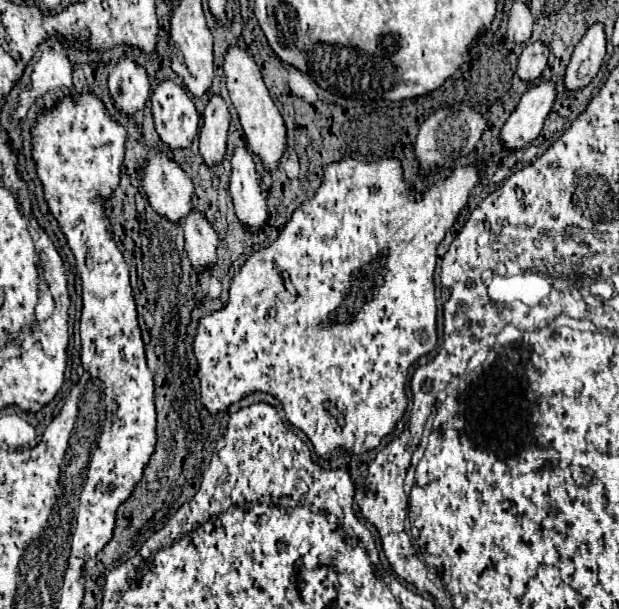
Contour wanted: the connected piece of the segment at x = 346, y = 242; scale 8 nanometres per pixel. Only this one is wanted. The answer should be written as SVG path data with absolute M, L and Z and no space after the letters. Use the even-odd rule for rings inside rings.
M344 158L336 164L326 166L326 180L318 188L316 196L308 202L304 202L298 210L294 210L292 218L280 232L280 236L262 252L250 256L246 264L236 274L228 304L210 314L204 316L198 324L198 332L194 338L194 354L198 358L198 378L202 386L202 402L210 412L226 410L230 404L238 402L242 396L262 390L272 396L276 396L286 412L286 418L292 426L300 428L310 442L314 444L314 450L322 458L330 458L336 448L344 448L350 454L364 454L380 444L380 440L394 432L396 422L402 418L406 410L406 394L404 394L404 382L408 378L408 368L424 354L434 350L436 346L436 296L434 296L434 268L436 268L436 246L442 242L446 230L456 222L458 212L468 202L468 192L480 182L480 174L476 166L460 166L448 176L446 180L434 184L426 194L410 192L406 182L402 180L402 166L396 158L386 158L380 162L364 164L352 158ZM278 270L284 270L288 278L292 278L292 288L296 294L290 294L284 286L284 278Z

